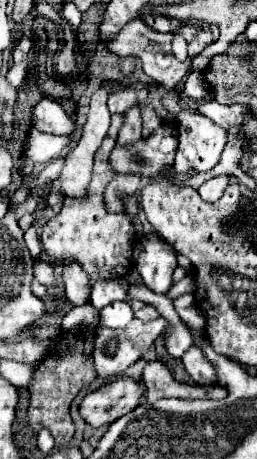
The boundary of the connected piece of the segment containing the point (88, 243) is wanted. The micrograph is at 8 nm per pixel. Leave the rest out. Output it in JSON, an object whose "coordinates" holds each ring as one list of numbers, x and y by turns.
{"coordinates":[[112,115,108,135,104,137,100,149,96,151,96,157,94,157,94,171,92,171,94,175,92,175,92,183,88,187,88,199,80,201,80,199,66,197,60,213,54,215,42,227,42,235,40,235,44,251,50,257,54,257,56,263,64,265,64,259,76,259,80,263,80,267,88,273,90,291,96,281,114,279,118,275,122,277,122,271,130,269,132,253,134,253,136,239,138,239,136,229,126,213,108,213,104,207,104,189,118,175,118,173,112,173,112,167,108,165,108,161,110,161,110,153,116,145,116,137,118,137,122,123,124,123,124,115]]}

